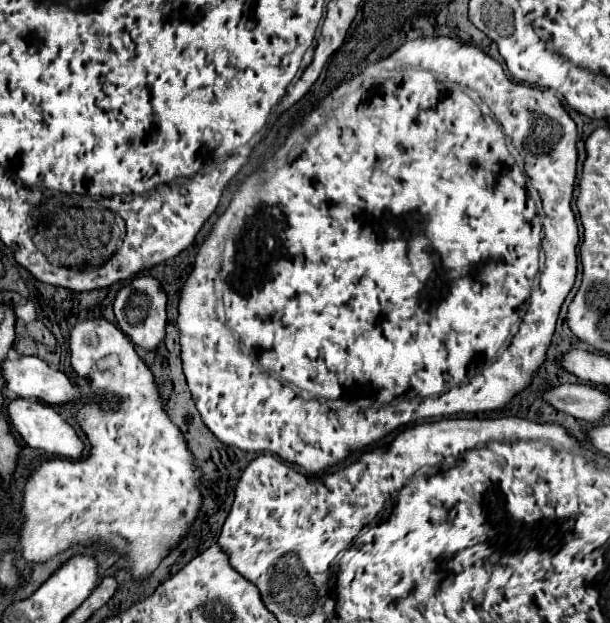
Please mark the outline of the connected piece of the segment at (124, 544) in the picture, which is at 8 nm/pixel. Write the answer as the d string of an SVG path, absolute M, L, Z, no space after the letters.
M90 319L74 325L70 331L70 355L74 371L86 377L96 393L112 395L118 401L118 407L114 413L96 413L96 403L84 405L84 413L78 413L78 423L92 443L90 457L78 461L46 461L28 479L24 489L24 557L26 561L44 563L74 543L86 543L100 537L122 551L132 563L132 575L142 579L182 541L190 523L196 519L200 511L200 473L192 463L192 453L188 451L180 429L162 409L160 393L150 369L142 359L138 359L132 343L116 325L106 319Z

